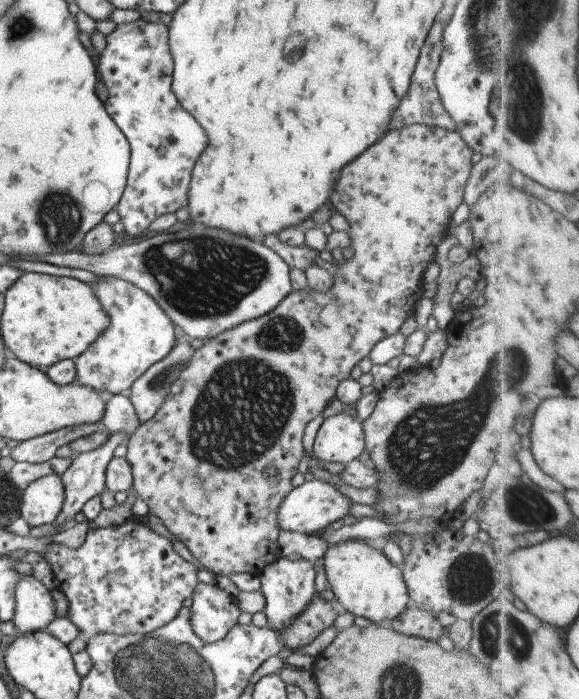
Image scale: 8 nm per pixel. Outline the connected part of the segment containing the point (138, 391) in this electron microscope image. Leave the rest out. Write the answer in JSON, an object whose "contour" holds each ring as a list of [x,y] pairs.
{"contour":[[[176,330],[176,334],[178,338],[170,354],[153,364],[131,386],[129,399],[142,423],[158,412],[168,396],[168,387],[172,386],[172,382],[180,376],[196,352],[187,335],[179,330]]]}

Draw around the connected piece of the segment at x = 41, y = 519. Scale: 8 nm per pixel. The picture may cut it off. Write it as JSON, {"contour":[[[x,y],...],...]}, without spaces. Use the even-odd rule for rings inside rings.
{"contour":[[[48,474],[29,484],[21,496],[21,517],[30,528],[54,522],[65,500],[61,476]]]}

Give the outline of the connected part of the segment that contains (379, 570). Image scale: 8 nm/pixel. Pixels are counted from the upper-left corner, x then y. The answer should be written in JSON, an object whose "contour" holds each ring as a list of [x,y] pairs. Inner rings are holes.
{"contour":[[[346,540],[330,544],[321,564],[324,564],[327,584],[336,600],[354,616],[364,616],[374,625],[389,626],[406,606],[411,604],[402,570],[382,552],[381,548],[367,540]]]}

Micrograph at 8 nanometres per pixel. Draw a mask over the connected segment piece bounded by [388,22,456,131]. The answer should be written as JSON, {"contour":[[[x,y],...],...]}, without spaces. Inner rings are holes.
{"contour":[[[438,22],[434,26],[440,26],[440,28],[430,28],[428,36],[426,36],[426,42],[420,50],[420,58],[418,58],[418,64],[416,64],[416,70],[414,70],[414,76],[410,80],[410,86],[408,92],[402,96],[402,100],[398,102],[396,110],[390,114],[390,131],[396,128],[404,128],[412,124],[426,124],[431,127],[444,128],[444,130],[455,130],[454,120],[450,114],[446,114],[446,108],[442,106],[442,100],[438,94],[436,83],[434,82],[434,72],[438,66],[438,60],[440,60],[440,54],[442,54],[442,32],[446,28],[448,22]]]}

